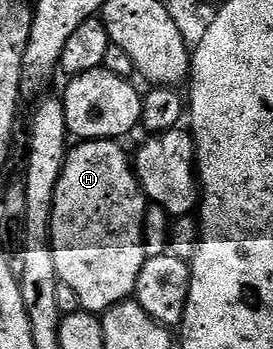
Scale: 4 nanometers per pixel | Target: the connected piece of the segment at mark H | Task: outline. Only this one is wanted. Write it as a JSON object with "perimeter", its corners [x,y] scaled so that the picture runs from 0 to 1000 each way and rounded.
{"perimeter":[[[319,398],[286,407],[249,424],[238,467],[223,476],[223,504],[201,530],[194,553],[194,596],[179,633],[179,699],[194,705],[194,734],[201,736],[201,771],[209,797],[227,814],[253,819],[253,834],[286,857],[293,888],[337,891],[344,897],[381,897],[399,880],[443,868],[454,857],[476,854],[502,831],[509,782],[524,771],[535,748],[531,725],[531,607],[538,573],[516,547],[516,533],[502,524],[502,493],[491,490],[476,447],[458,447],[458,433],[443,424],[440,407],[407,398]]]}

